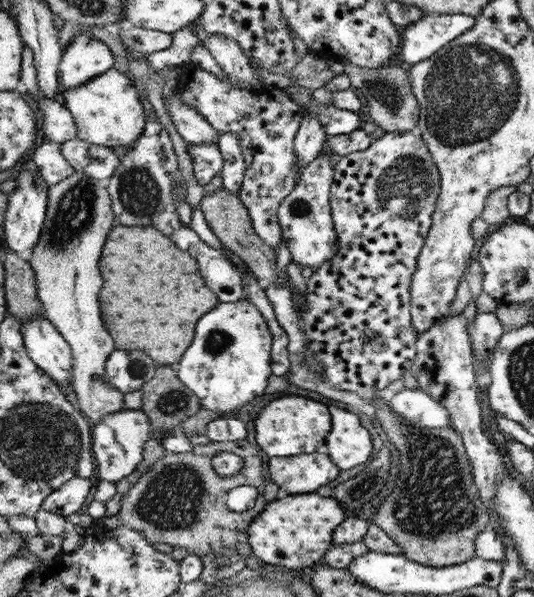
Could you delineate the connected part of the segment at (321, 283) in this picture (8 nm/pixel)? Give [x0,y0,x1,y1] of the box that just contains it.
[300,132,440,396]

